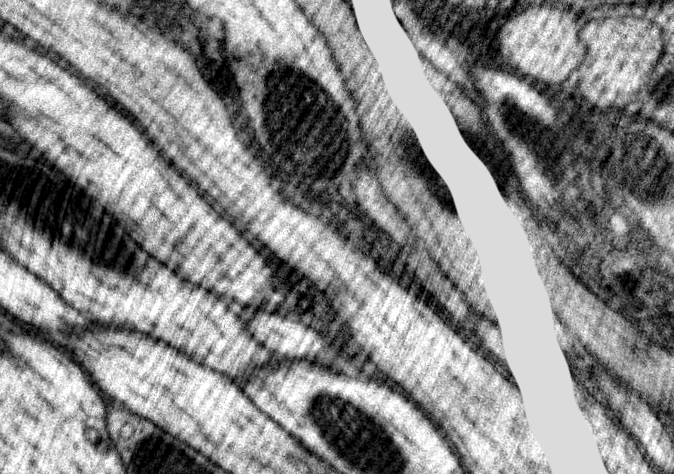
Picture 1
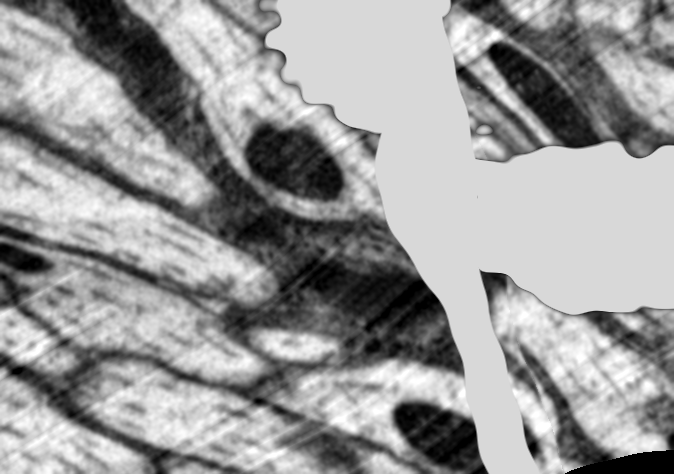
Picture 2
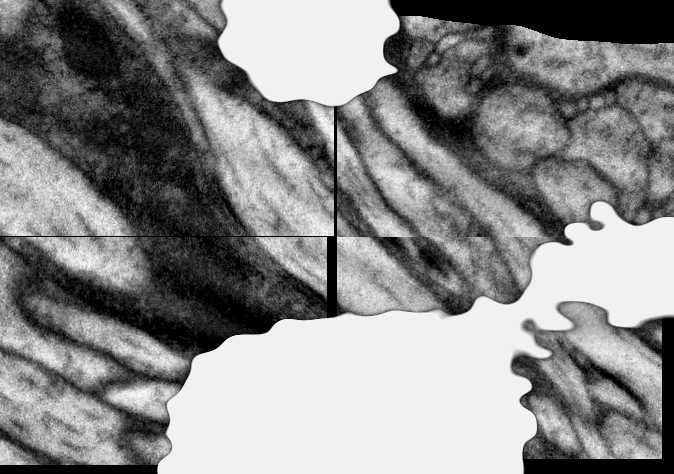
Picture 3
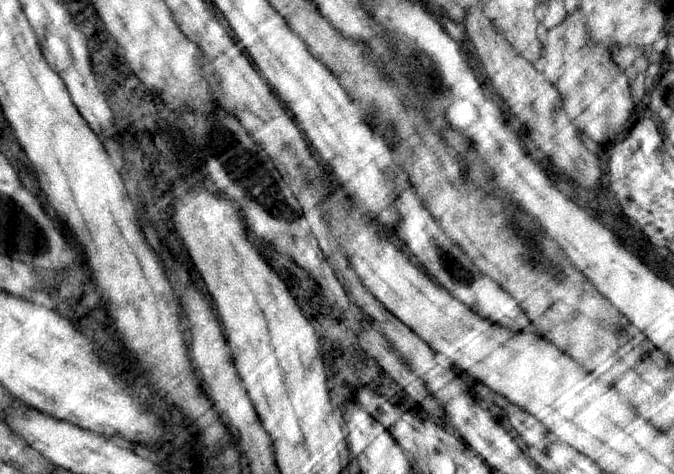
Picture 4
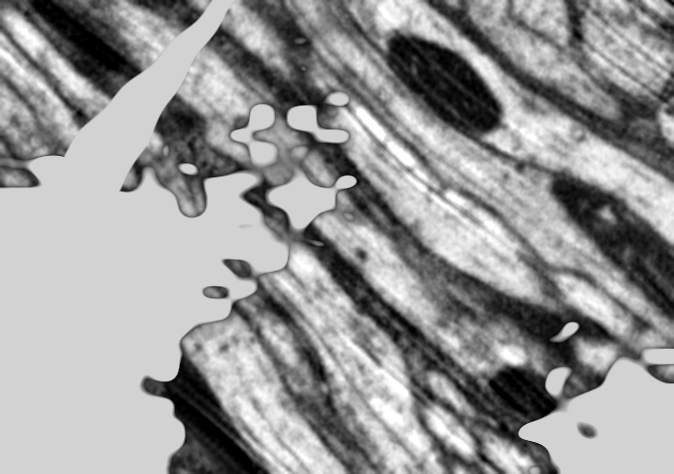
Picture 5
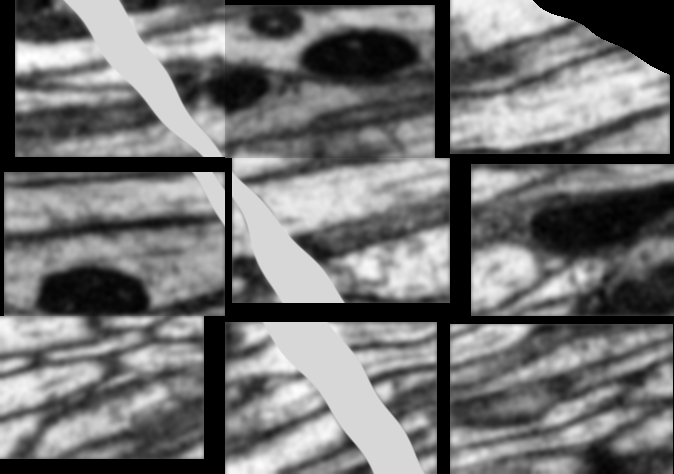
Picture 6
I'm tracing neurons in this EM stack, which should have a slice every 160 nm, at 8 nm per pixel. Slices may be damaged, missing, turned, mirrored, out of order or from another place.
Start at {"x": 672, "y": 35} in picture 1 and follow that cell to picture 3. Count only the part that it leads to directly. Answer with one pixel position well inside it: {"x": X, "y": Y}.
{"x": 661, "y": 113}

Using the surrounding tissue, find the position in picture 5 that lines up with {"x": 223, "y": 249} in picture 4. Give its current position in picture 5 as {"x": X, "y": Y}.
{"x": 303, "y": 298}

